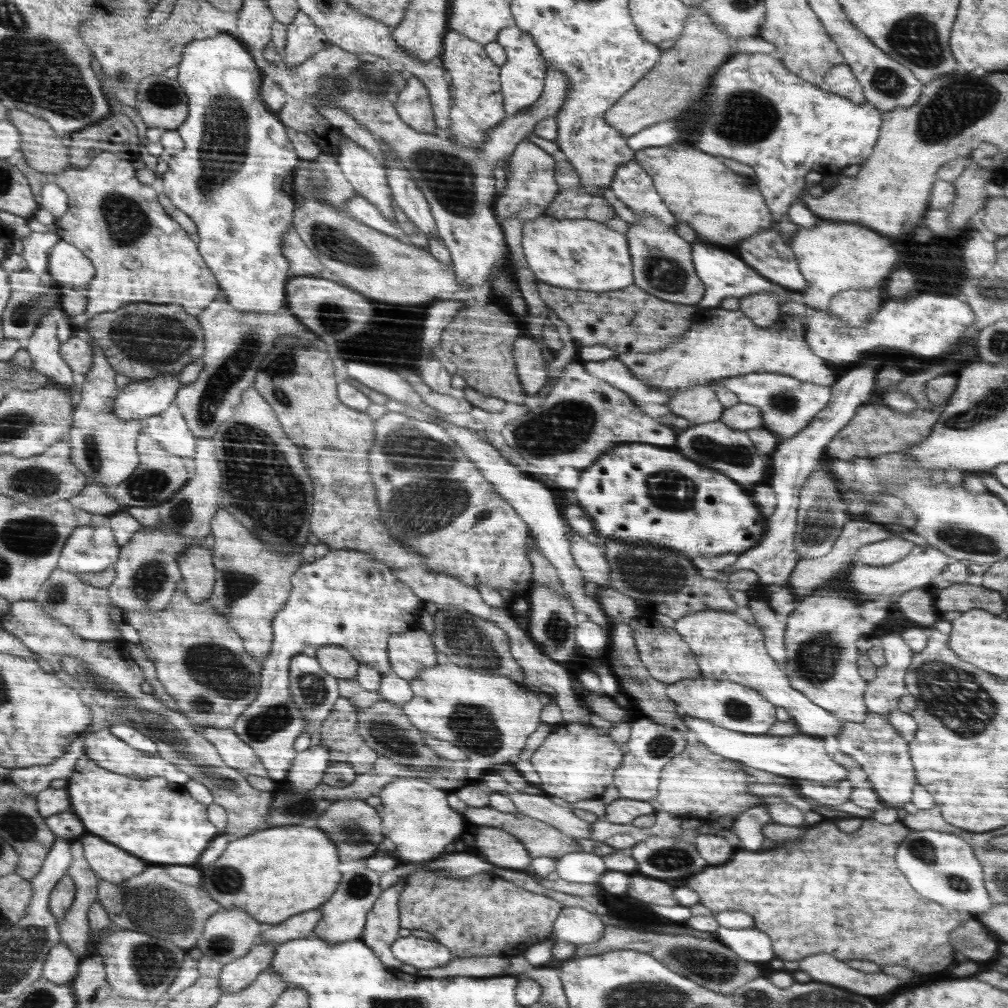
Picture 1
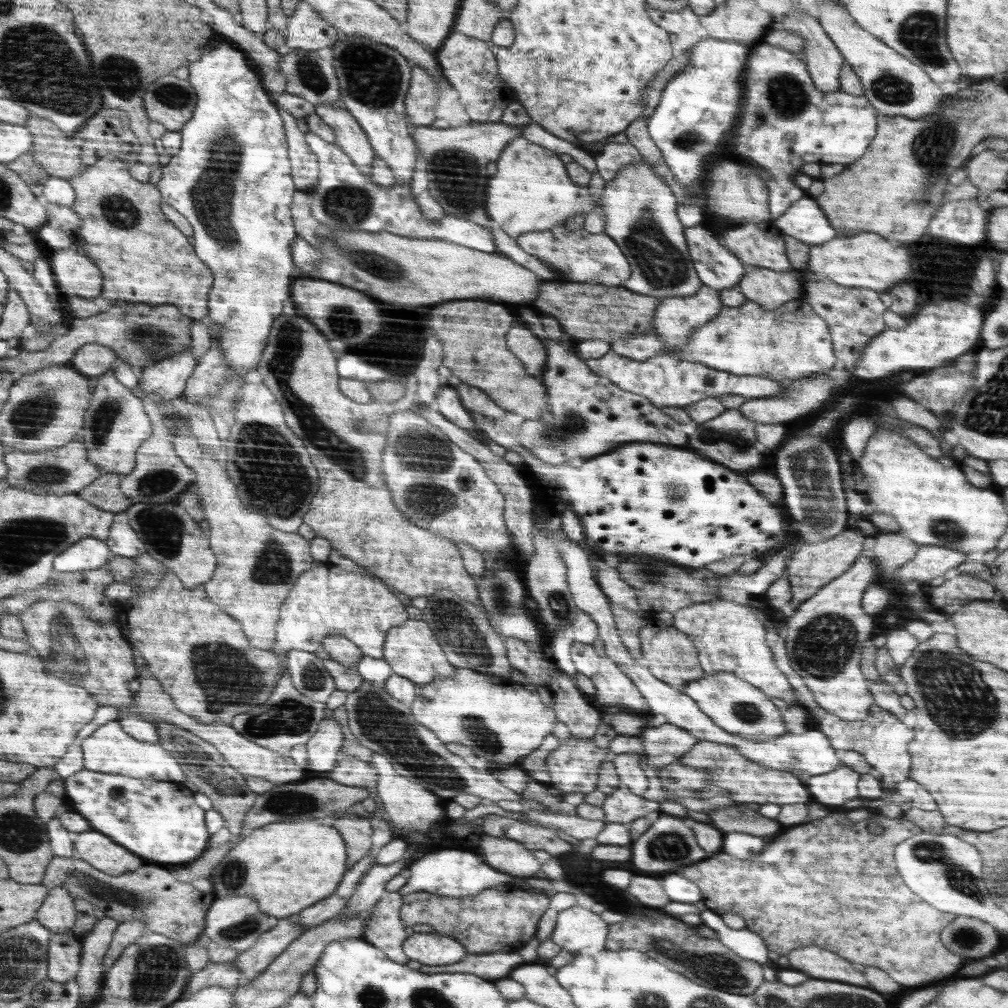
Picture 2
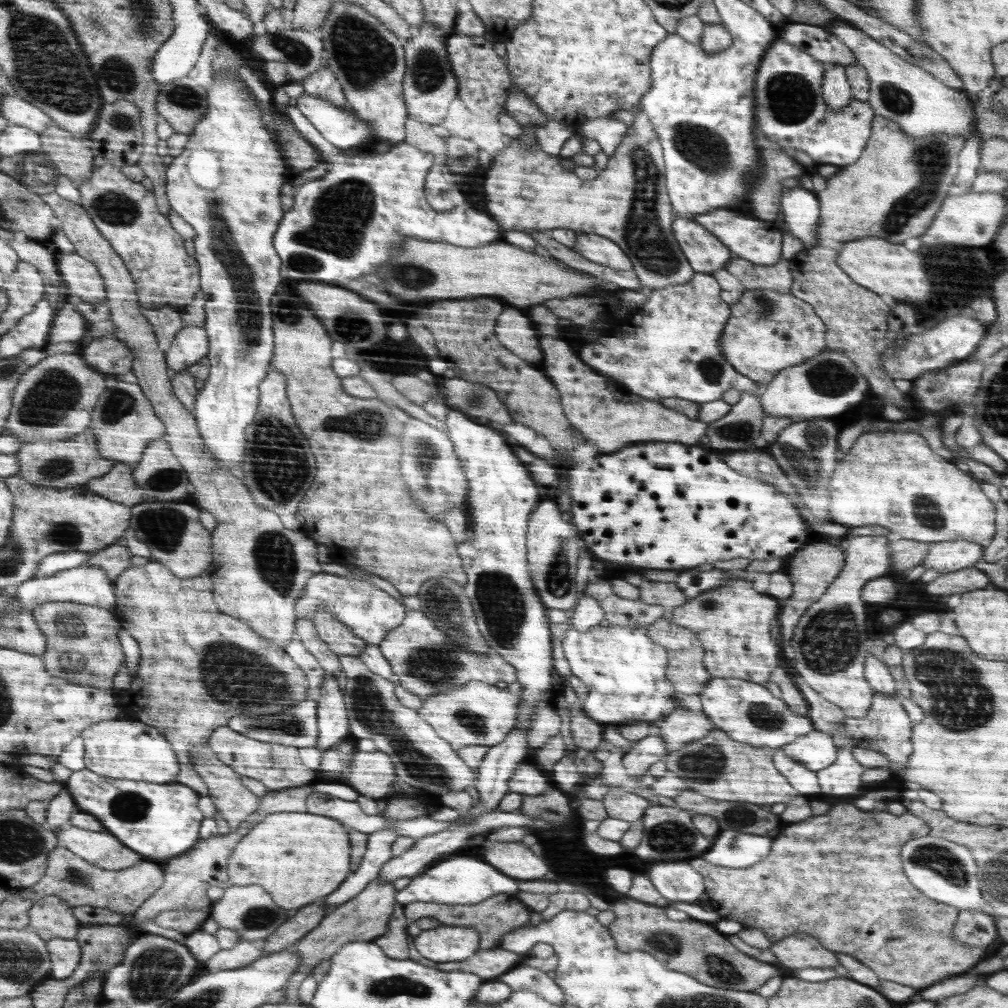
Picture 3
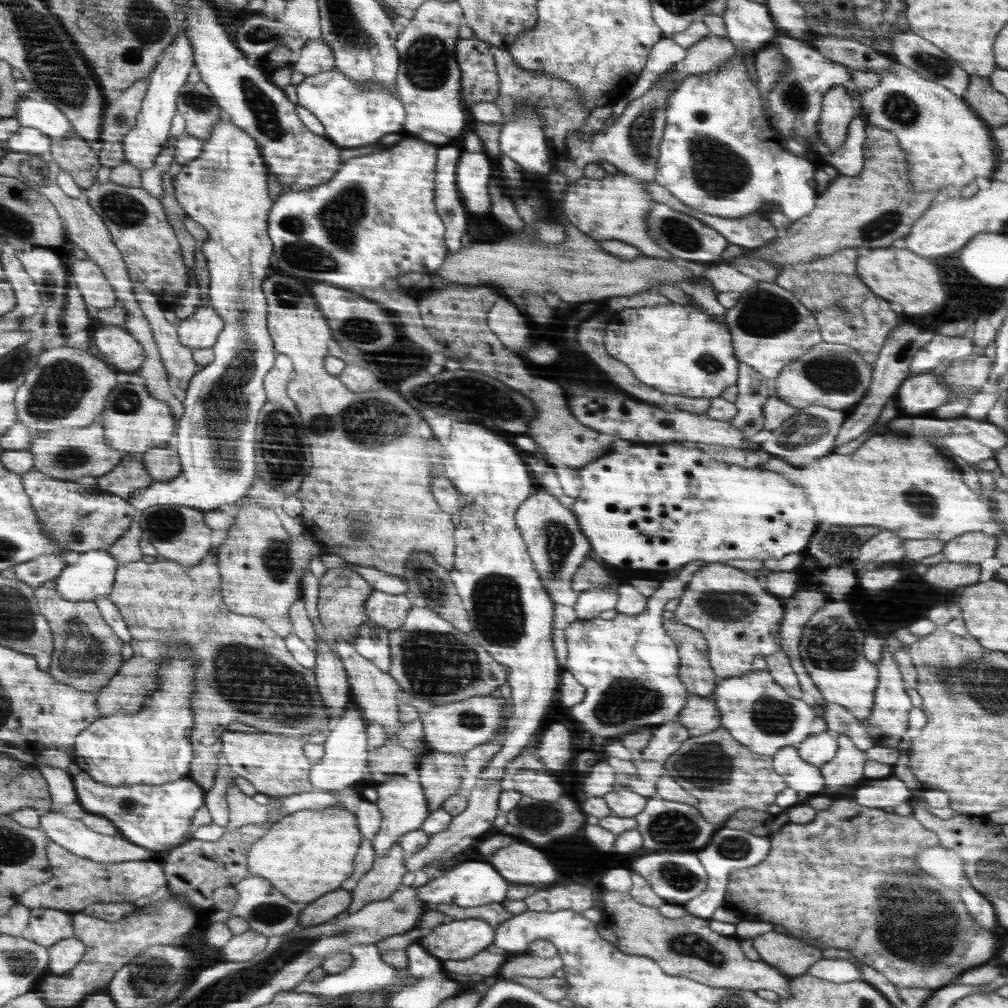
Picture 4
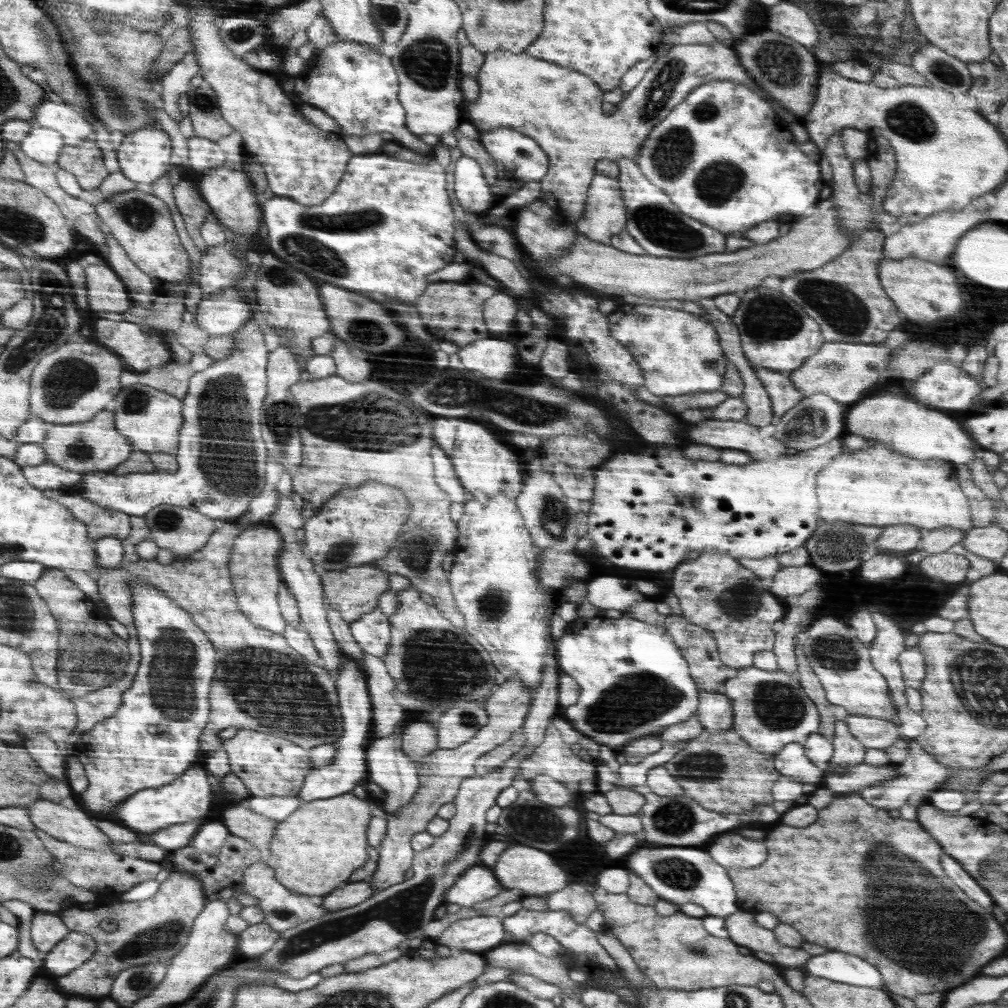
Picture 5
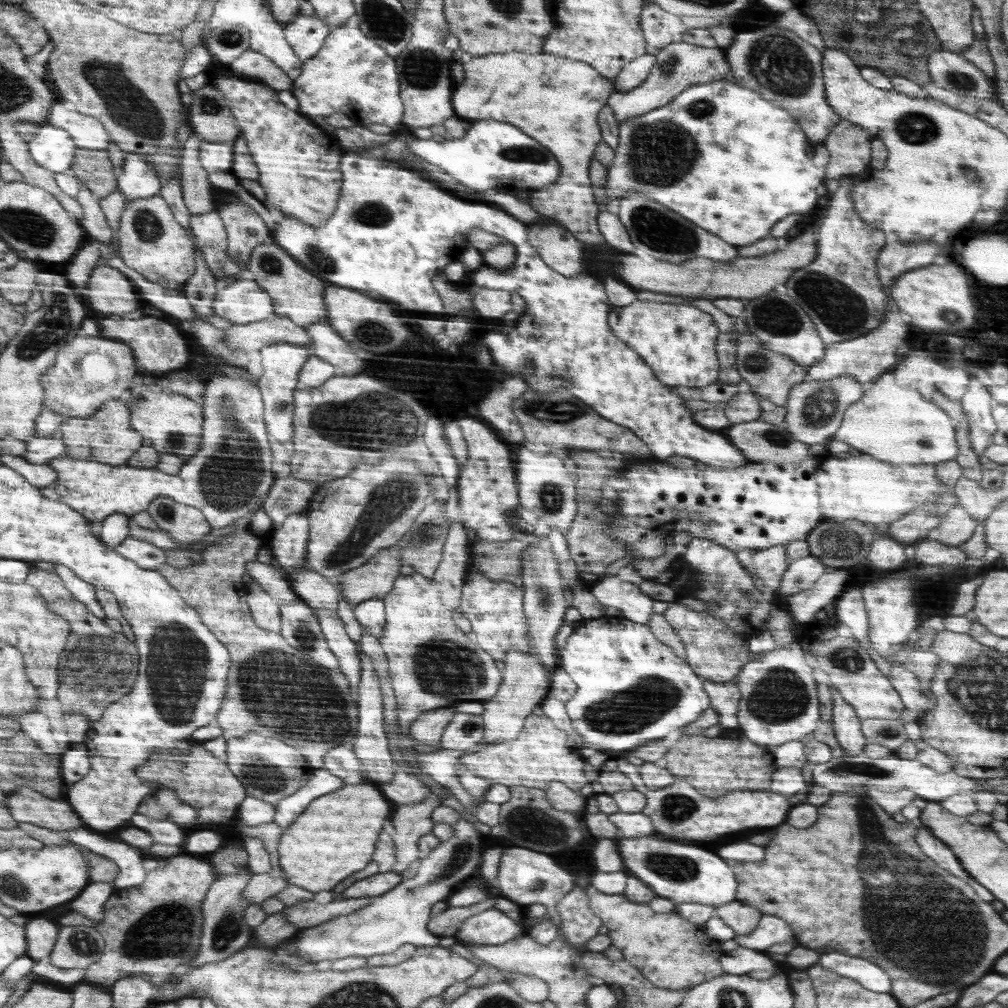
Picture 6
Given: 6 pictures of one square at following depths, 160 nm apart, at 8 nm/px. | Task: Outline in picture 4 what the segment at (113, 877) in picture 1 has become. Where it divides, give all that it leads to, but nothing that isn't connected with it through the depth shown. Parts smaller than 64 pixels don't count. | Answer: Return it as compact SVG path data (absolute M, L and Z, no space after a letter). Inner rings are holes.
M59 812L42 814L39 829L44 832L44 835L50 841L60 844L63 848L68 849L70 853L98 863L118 864L118 862L146 860L146 858L150 860L154 856L152 850L146 850L142 846L136 846L136 844L124 840L122 836L108 836L94 832L93 829L86 828L86 825L82 824L81 820L73 820Z

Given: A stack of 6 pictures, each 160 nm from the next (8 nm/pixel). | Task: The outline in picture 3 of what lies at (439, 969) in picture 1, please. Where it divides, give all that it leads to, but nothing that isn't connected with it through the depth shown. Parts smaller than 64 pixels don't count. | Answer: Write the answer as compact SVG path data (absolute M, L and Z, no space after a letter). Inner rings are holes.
M482 950L474 960L460 960L458 966L462 966L464 972L474 972L482 978L496 978L504 972L508 972L522 961L523 956L508 950Z

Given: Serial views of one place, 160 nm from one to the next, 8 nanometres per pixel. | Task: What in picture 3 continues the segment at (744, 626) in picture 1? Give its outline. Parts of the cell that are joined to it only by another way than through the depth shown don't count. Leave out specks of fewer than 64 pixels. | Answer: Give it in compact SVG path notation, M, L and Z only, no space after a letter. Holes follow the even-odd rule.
M732 579L725 585L706 590L698 597L688 599L685 603L672 609L671 622L696 633L704 649L703 663L713 678L744 679L761 685L769 681L770 674L779 666L779 643L772 639L770 627L776 622L779 604L764 594L753 590L753 583L746 579Z

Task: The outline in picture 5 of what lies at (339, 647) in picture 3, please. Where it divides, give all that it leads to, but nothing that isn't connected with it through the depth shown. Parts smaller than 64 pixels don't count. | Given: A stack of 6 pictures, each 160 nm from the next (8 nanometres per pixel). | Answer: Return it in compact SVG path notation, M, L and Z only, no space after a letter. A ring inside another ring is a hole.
M370 564L341 571L325 571L320 577L326 604L339 610L342 620L349 624L376 608L380 595L389 590L389 573Z

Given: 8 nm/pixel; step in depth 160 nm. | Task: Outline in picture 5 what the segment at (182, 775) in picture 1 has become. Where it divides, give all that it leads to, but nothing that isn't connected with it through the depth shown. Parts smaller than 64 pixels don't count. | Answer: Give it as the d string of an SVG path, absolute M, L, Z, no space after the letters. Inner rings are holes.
M130 579L127 584L134 593L132 611L140 644L139 667L131 687L124 692L121 706L109 719L102 720L83 734L72 754L83 765L86 764L85 775L90 778L86 792L76 797L83 810L96 819L112 819L114 808L120 802L148 788L161 788L173 783L174 778L201 761L199 736L208 724L210 687L216 670L216 650L186 610L178 608L178 604L161 590L152 588L146 579Z

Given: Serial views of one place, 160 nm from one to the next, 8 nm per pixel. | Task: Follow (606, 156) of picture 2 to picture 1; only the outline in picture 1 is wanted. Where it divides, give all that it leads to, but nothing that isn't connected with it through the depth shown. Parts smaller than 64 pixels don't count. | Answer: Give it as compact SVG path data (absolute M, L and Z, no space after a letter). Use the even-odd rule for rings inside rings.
M634 158L617 168L611 184L612 192L620 202L624 202L632 212L654 215L664 224L674 227L674 216L657 193L651 177Z

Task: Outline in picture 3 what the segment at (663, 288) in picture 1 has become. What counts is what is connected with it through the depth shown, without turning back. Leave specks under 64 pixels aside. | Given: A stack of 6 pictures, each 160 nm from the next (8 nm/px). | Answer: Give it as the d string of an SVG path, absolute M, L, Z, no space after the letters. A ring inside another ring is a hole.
M638 112L629 126L620 146L608 159L607 167L599 171L594 180L583 181L581 177L560 166L559 157L552 157L542 151L539 143L533 146L521 146L513 139L508 147L499 150L491 166L484 171L484 190L488 214L505 231L545 231L550 229L582 230L613 240L630 256L636 276L641 286L635 291L649 292L670 285L686 284L695 273L685 254L674 238L671 224L675 217L665 185L665 162L659 136L653 129L646 113Z

